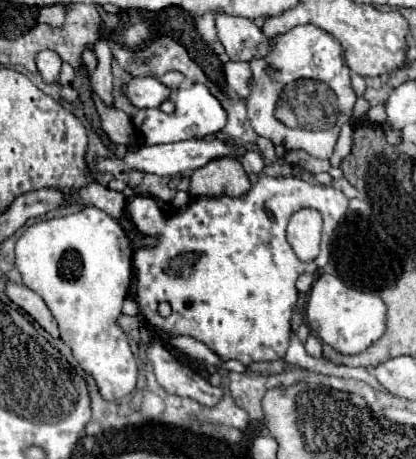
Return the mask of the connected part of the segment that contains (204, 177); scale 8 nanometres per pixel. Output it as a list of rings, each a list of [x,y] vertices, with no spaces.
[[[231,156],[209,160],[205,166],[193,170],[189,194],[195,196],[243,196],[251,188],[249,176],[241,162]]]

